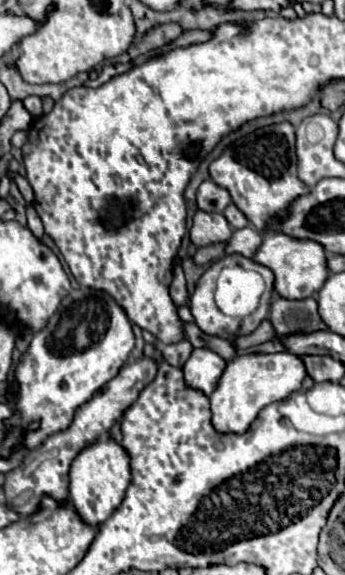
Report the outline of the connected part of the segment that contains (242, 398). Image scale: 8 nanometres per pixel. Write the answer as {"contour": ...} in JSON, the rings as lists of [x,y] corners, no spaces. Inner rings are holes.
{"contour":[[[287,351],[247,353],[235,359],[229,359],[229,363],[223,369],[223,375],[219,377],[215,391],[209,395],[213,427],[219,433],[243,433],[265,405],[273,401],[281,401],[293,391],[301,389],[305,375],[307,373],[305,373],[303,361],[297,355],[291,355]]]}

